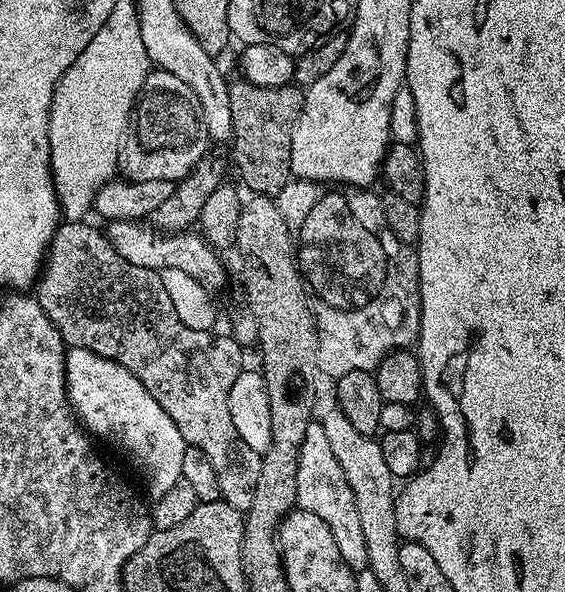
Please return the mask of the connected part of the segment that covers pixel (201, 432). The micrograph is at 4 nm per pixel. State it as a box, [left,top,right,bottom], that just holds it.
[35,222,262,514]

